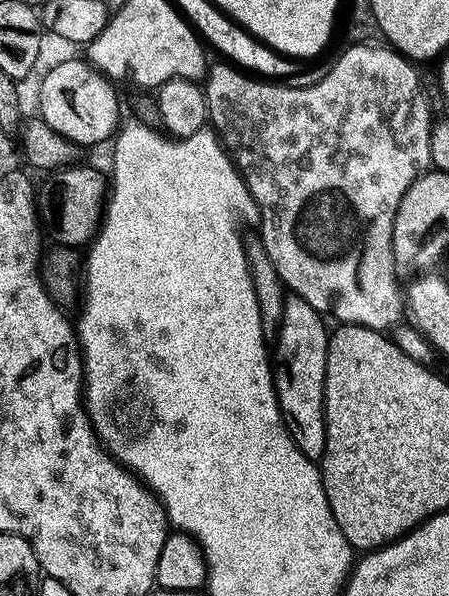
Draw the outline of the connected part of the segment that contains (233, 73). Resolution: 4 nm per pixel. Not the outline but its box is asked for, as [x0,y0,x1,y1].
[205,45,433,332]

